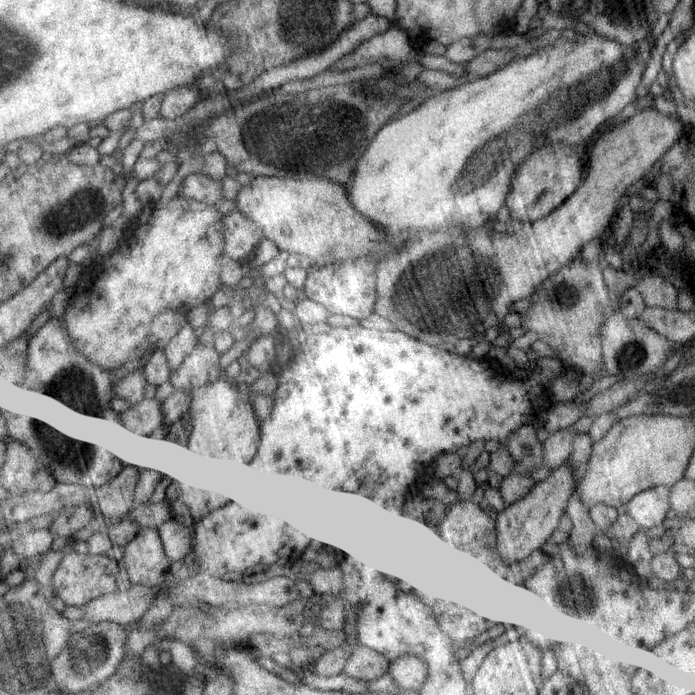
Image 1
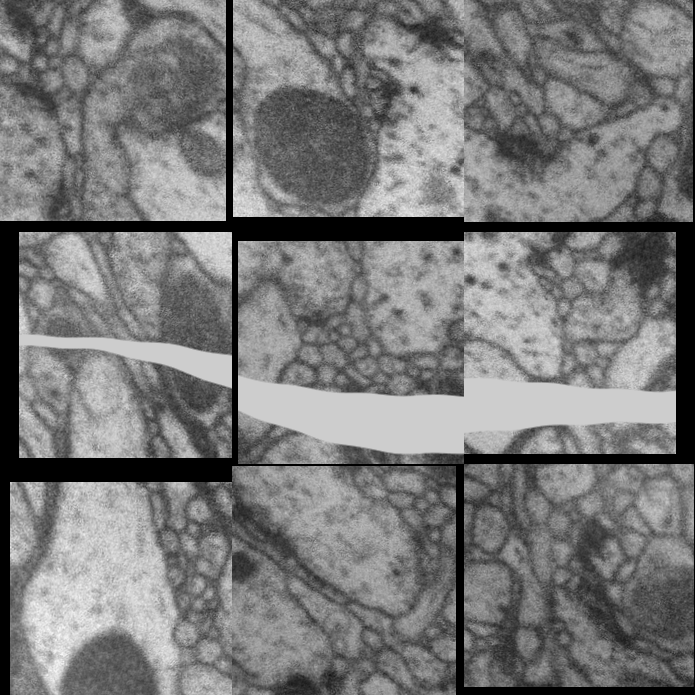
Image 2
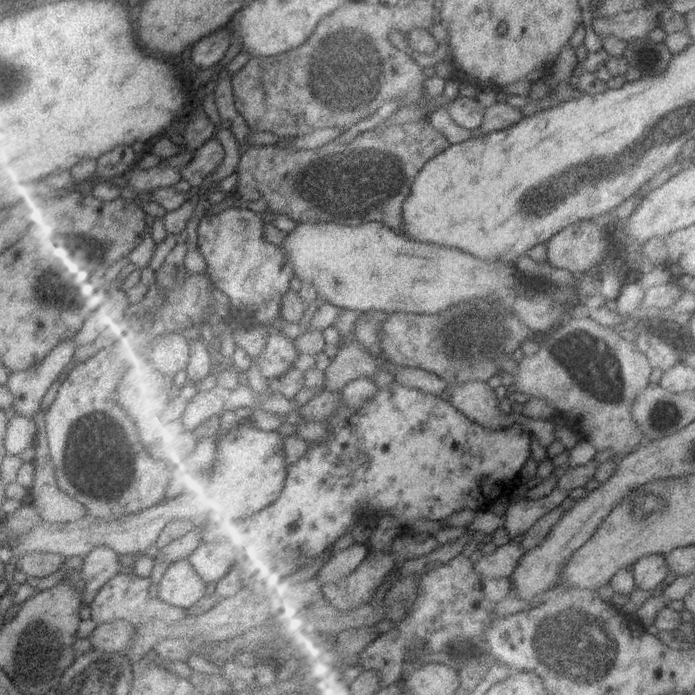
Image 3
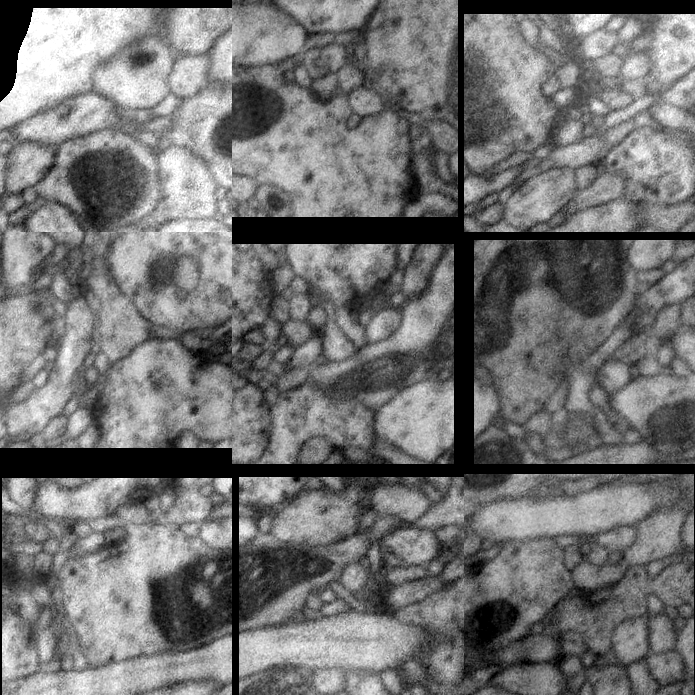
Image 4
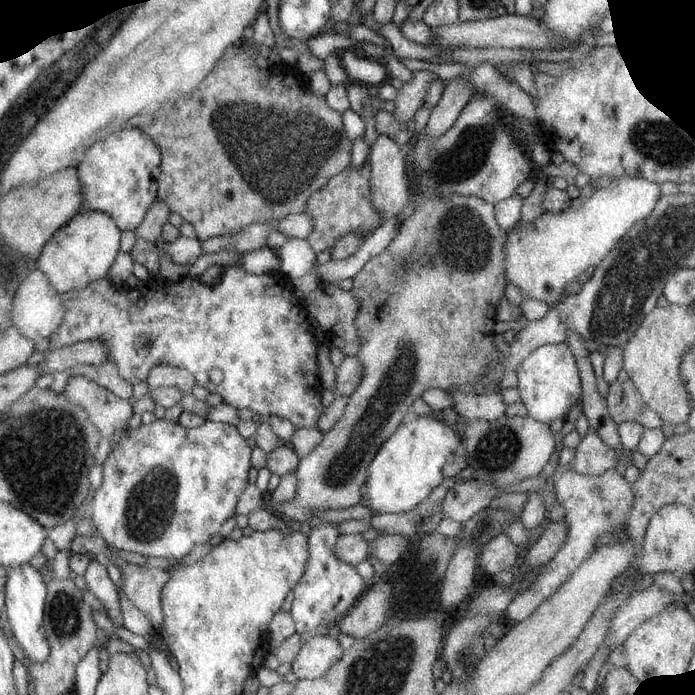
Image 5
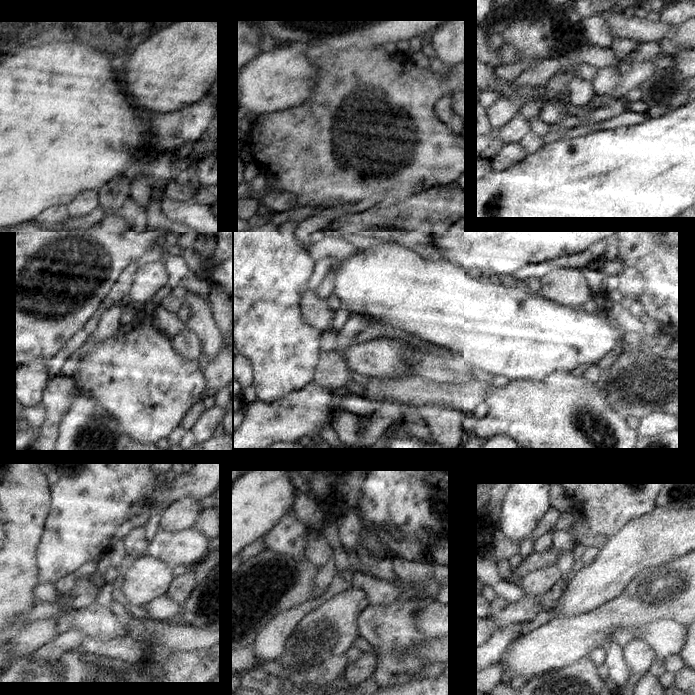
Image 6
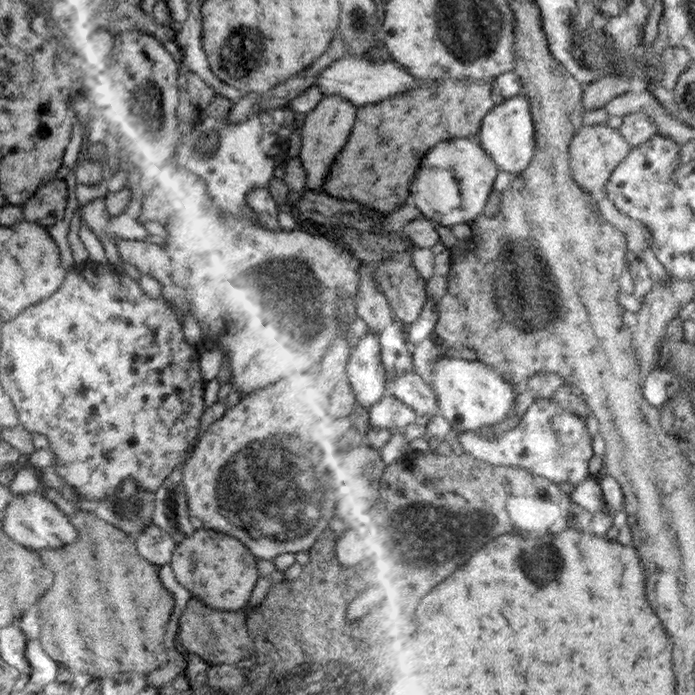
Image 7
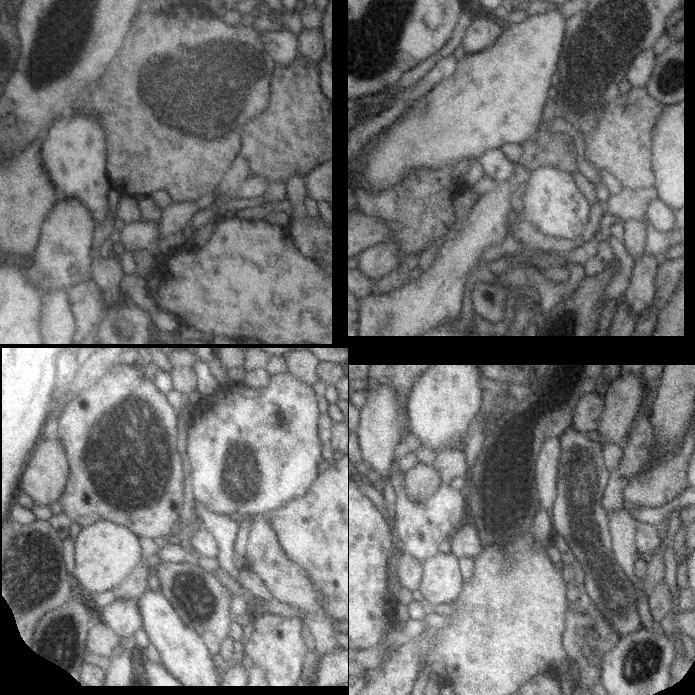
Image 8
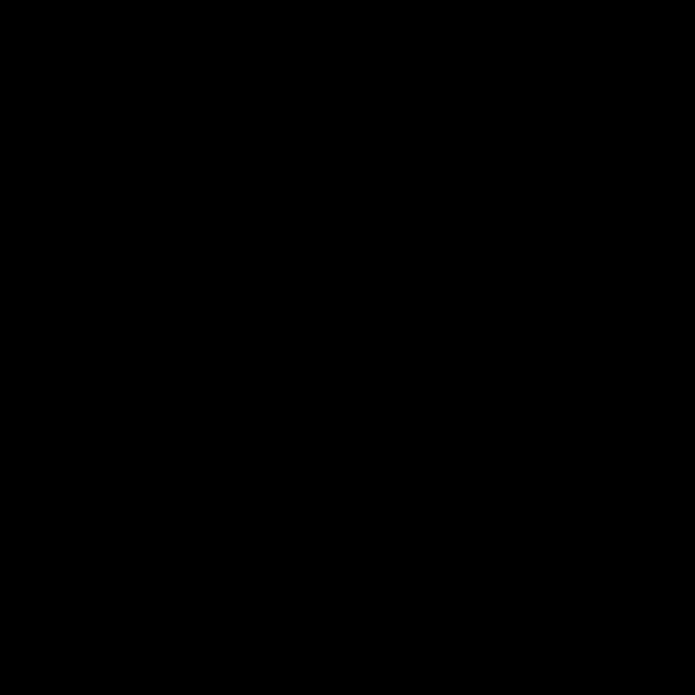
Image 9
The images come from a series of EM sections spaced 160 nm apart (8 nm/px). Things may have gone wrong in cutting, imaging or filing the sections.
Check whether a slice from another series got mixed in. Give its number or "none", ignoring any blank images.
7

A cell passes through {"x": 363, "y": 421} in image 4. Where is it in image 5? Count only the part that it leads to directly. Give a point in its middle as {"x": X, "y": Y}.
{"x": 328, "y": 588}

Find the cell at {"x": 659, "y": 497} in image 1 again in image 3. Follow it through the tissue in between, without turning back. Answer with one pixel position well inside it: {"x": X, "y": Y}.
{"x": 649, "y": 572}

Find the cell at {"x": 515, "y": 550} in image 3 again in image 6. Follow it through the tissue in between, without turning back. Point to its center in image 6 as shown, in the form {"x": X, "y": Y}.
{"x": 438, "y": 620}

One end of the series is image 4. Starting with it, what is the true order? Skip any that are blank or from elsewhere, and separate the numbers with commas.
4, 5, 8, 6, 3, 1, 2

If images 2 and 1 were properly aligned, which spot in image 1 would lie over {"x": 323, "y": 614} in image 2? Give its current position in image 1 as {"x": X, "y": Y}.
{"x": 42, "y": 282}

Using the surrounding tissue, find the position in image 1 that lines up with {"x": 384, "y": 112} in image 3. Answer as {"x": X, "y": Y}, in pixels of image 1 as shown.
{"x": 345, "y": 63}

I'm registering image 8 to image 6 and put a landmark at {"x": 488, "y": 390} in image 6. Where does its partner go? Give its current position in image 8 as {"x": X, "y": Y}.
{"x": 506, "y": 162}

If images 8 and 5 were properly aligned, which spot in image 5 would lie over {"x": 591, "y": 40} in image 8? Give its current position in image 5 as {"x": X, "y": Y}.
{"x": 649, "y": 241}

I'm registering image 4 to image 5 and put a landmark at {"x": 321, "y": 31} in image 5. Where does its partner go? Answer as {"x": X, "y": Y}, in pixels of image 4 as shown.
{"x": 597, "y": 29}

